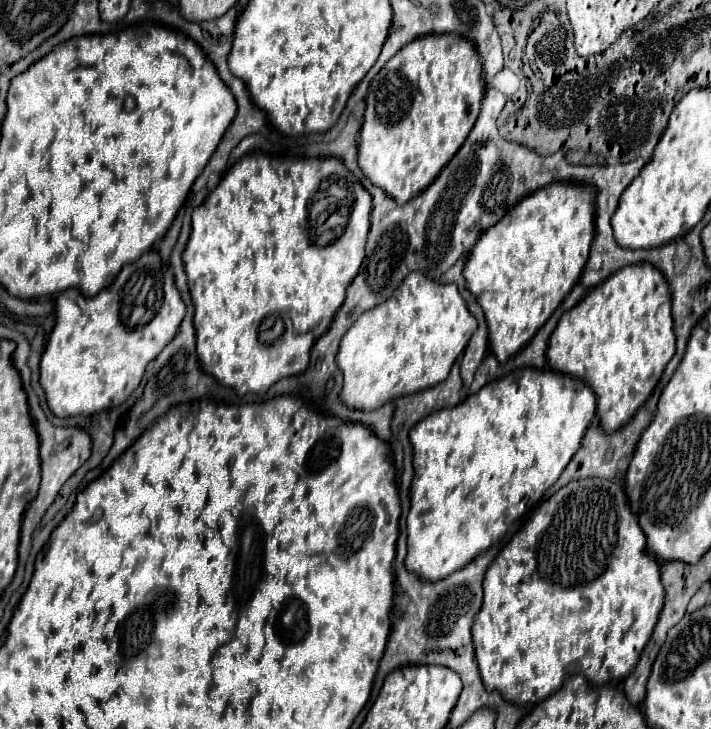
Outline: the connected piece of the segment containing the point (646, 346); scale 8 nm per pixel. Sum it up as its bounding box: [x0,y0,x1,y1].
[548,263,674,431]

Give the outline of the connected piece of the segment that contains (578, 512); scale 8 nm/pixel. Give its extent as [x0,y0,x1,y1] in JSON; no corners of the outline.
[472,479,666,705]

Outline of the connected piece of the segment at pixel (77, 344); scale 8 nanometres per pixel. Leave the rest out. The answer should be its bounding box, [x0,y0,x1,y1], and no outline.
[40,251,186,417]

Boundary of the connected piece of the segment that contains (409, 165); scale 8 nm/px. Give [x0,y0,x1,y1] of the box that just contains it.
[358,33,484,203]

